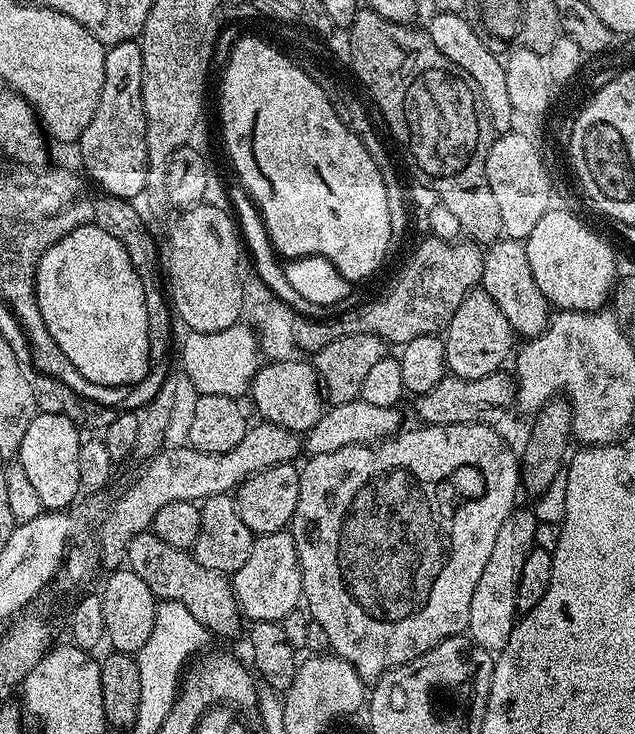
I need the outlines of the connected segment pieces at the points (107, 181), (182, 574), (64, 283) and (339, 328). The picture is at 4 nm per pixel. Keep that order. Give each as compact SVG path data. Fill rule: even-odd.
M127 40L111 45L106 51L106 78L102 82L102 98L98 98L98 110L90 118L90 126L81 134L78 141L83 171L93 185L101 188L101 193L117 196L123 200L135 201L136 195L148 184L148 159L146 146L146 114L142 102L142 50L136 40Z
M149 530L138 534L130 542L126 566L134 574L138 574L138 578L142 578L142 582L146 582L146 586L150 586L150 590L156 595L157 601L182 602L182 606L186 606L186 610L190 610L190 614L194 614L194 618L198 618L198 622L202 622L202 626L206 626L209 633L215 637L216 635L236 636L239 634L242 613L240 603L236 601L236 595L232 589L231 579L225 573L202 566L195 560L191 551L169 546L165 540L156 536L155 531Z
M94 222L70 230L61 240L52 240L49 245L44 248L40 265L36 267L36 297L50 338L58 342L58 350L74 362L82 378L90 378L90 382L98 382L98 386L119 388L140 383L150 372L150 342L154 336L148 331L146 322L144 287L136 267L130 262L130 254L126 254L126 246Z
M429 235L412 252L412 257L404 264L400 277L392 284L392 289L381 300L369 304L357 303L347 312L335 318L303 318L296 324L296 338L300 342L301 353L315 354L322 346L330 346L343 336L350 334L370 334L389 345L403 346L414 338L435 336L448 327L454 310L484 279L484 252L475 242L453 242L439 240Z

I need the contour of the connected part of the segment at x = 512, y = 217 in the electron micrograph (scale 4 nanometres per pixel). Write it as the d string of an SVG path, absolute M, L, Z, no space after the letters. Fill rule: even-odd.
M509 130L497 135L492 141L486 154L486 178L490 182L490 190L494 193L494 199L498 201L498 214L502 214L502 233L509 240L527 240L530 230L538 226L542 214L546 214L548 209L553 207L552 200L552 180L548 177L548 168L544 165L544 160L540 157L540 152L536 149L536 144L528 136L523 136L517 130Z

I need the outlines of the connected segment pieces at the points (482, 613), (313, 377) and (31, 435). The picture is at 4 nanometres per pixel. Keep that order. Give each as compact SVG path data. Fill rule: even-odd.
M517 507L502 522L502 530L498 530L498 539L494 542L494 550L490 559L486 562L486 570L482 570L482 578L478 578L478 586L474 586L474 598L470 598L470 622L468 623L467 635L487 652L498 654L506 646L506 642L512 633L512 627L516 625L518 613L516 603L518 602L518 578L522 578L522 566L526 562L526 554L536 542L537 519L532 510Z
M307 359L294 361L271 361L265 363L252 379L250 397L256 403L263 419L269 424L277 424L297 434L307 433L318 422L320 415L326 410L322 399L322 385L316 369Z
M37 411L36 417L26 426L18 453L18 462L26 470L26 479L34 485L45 510L63 510L73 507L81 495L78 478L78 450L82 443L81 429L62 413Z

